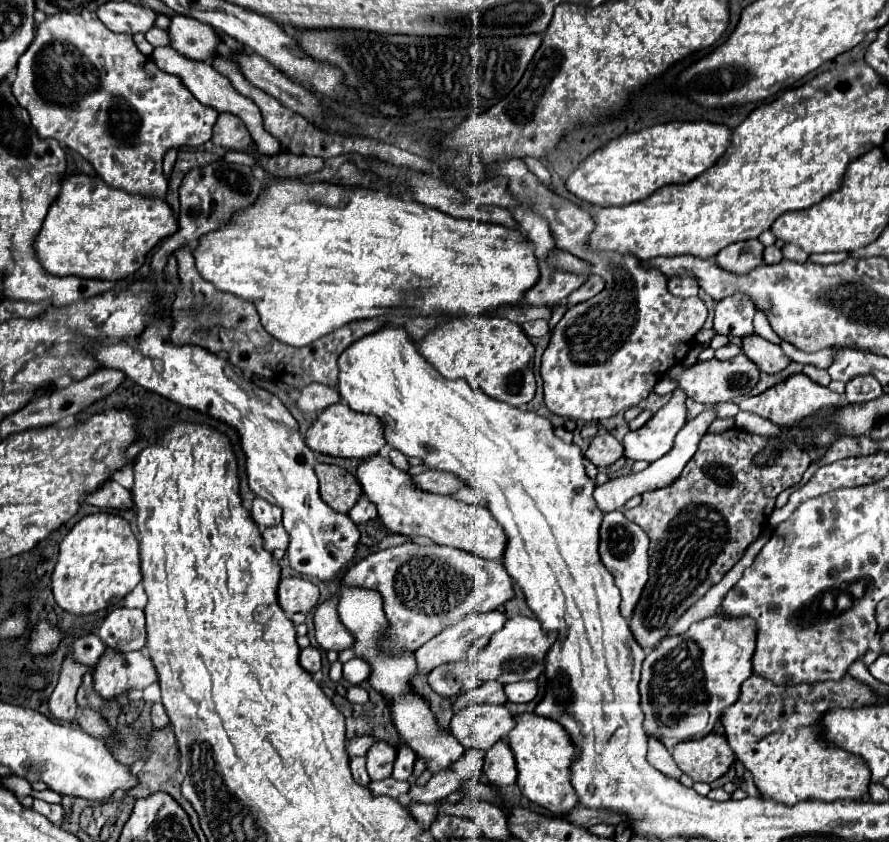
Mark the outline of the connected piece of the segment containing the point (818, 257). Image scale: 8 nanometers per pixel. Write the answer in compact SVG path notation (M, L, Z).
M847 252L839 253L822 253L822 254L811 254L809 260L814 263L820 263L823 265L835 264L846 260L849 257Z

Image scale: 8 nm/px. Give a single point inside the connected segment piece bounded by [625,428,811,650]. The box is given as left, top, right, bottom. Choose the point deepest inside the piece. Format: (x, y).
(700, 526)

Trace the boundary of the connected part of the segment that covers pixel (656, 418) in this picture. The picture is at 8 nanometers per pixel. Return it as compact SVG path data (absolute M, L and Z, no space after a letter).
M675 390L671 400L653 414L653 418L639 430L629 432L623 438L625 456L631 460L647 460L655 462L669 448L673 448L675 436L687 422L687 406L685 406L683 390Z

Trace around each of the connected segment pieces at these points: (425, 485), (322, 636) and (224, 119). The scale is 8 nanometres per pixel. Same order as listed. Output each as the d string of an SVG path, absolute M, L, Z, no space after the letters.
M429 470L413 478L421 490L435 492L435 494L455 494L459 488L465 486L461 478L453 478L453 474L443 474L441 470Z
M337 596L329 598L315 610L315 638L325 650L345 650L353 644L353 636L337 616Z
M221 112L215 126L213 126L213 136L211 142L223 148L233 148L233 150L251 150L253 148L253 138L241 118L229 112Z

